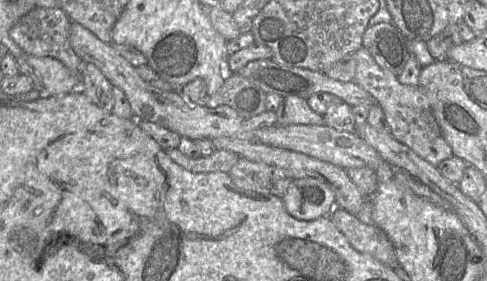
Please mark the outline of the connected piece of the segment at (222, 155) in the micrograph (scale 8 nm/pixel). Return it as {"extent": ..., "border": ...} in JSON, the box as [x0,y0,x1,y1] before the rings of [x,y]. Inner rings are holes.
{"extent":[165,148,240,173],"border":[[[178,148],[165,150],[167,155],[178,165],[193,173],[229,173],[240,157],[229,150],[217,150],[210,156],[191,158],[181,153]]]}

